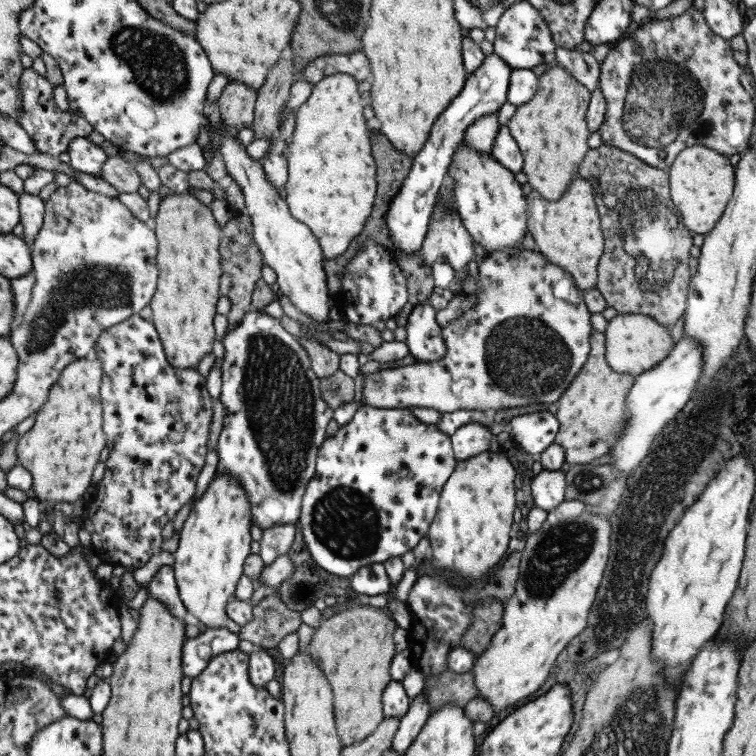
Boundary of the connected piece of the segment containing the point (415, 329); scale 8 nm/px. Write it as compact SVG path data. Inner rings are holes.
M429 301L418 304L408 315L406 345L415 362L430 362L444 356L446 345L442 339L442 328L436 320L436 310Z

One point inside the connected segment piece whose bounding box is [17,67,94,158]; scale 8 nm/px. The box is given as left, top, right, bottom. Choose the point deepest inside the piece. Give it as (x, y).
(51, 129)

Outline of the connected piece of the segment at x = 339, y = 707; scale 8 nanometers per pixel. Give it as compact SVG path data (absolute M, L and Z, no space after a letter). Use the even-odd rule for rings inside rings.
M378 607L347 608L324 619L316 628L310 654L324 671L333 690L335 727L344 747L356 745L370 736L385 719L383 692L391 683L391 662L396 653L392 634L397 622Z

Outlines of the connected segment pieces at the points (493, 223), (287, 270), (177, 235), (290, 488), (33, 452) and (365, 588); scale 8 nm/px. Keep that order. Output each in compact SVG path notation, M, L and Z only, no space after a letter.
M461 141L447 174L453 180L457 213L474 242L484 246L486 252L522 244L527 231L527 200L515 173L502 166L490 153L479 155Z
M228 135L219 142L218 152L224 160L226 165L227 174L232 177L240 186L242 194L244 195L245 208L244 210L250 215L251 223L253 226L253 239L258 245L261 252L264 265L269 266L276 275L278 275L278 281L275 283L276 291L279 296L287 296L296 307L302 313L310 316L319 322L318 324L328 324L330 318L328 314L333 308L333 297L328 293L328 287L326 287L326 273L322 268L322 262L324 262L324 255L318 239L314 236L314 233L299 220L296 220L290 212L287 202L283 200L278 194L277 188L274 188L268 180L260 161L254 160L248 153L247 147L245 147L238 137Z
M189 191L161 198L157 215L151 225L159 244L155 258L159 276L154 297L149 305L154 313L152 322L170 366L178 370L196 369L200 360L212 352L216 340L213 318L218 314L217 304L222 296L220 294L222 268L219 246L223 228L214 219L210 206L203 204Z
M257 310L246 312L236 328L232 328L222 341L224 345L224 356L221 366L222 386L220 401L224 405L226 415L223 420L223 427L218 439L218 456L216 473L223 475L230 473L244 487L248 495L251 507L252 524L258 525L262 530L272 528L274 525L297 523L301 515L301 500L306 490L306 485L315 473L315 462L317 454L322 443L327 439L326 426L332 420L334 411L322 400L322 391L318 375L311 367L311 360L308 353L298 342L296 338L282 328L280 320Z
M95 350L67 364L50 389L48 401L36 413L35 423L18 439L19 464L31 472L32 490L43 505L76 503L92 488L94 466L106 450L99 394L102 377L102 363Z
M372 563L360 567L351 577L350 586L358 594L376 596L391 590L390 579L383 563Z

